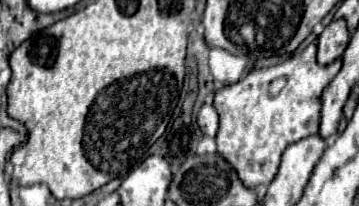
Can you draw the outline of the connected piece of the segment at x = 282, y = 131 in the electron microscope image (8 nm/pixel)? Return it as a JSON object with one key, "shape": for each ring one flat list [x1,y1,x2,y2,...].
{"shape":[[310,44,284,61,288,62,286,68,284,64,278,64,286,84,276,96,268,94,268,84,274,80,274,76,270,76,266,70,252,70,246,78,216,92,214,108,220,114,220,130,216,136,218,152,236,168,238,178,246,188,268,186,278,172,280,156,286,146,318,132,320,96,338,74,342,62,336,60,328,66,320,66,316,55,317,45]]}

